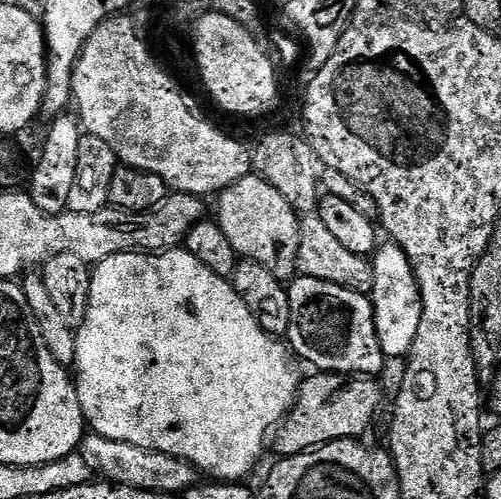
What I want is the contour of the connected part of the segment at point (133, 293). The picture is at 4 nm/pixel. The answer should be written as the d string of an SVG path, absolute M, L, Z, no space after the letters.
M174 249L172 251L162 251L160 253L138 253L136 255L112 255L104 259L102 263L96 264L91 271L91 289L89 290L89 308L85 314L83 325L76 328L77 332L77 362L75 364L75 382L77 392L79 393L79 405L85 414L85 422L96 434L103 438L109 438L111 441L127 442L128 445L141 446L147 451L158 451L163 454L170 454L171 457L182 459L197 468L198 472L207 474L217 481L241 481L253 471L253 466L261 459L261 454L265 451L265 438L270 438L271 432L280 424L281 420L288 415L293 407L293 402L297 400L297 391L301 387L303 372L300 371L298 360L295 358L292 350L280 338L271 336L259 325L259 321L255 321L255 317L251 313L251 309L247 309L247 305L243 305L243 297L239 297L239 293L235 293L232 282L224 275L216 275L211 273L211 269L207 269L207 265L203 265L203 261L195 261L195 257L191 257L191 253L184 249Z

